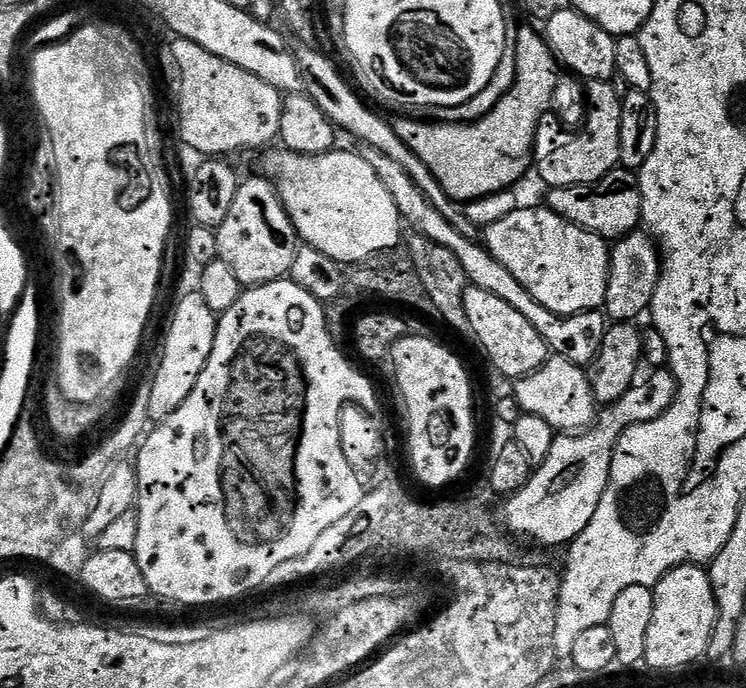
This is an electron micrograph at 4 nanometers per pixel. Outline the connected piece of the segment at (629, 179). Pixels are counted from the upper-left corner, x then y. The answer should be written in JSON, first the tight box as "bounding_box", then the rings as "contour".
{"bounding_box":[546,166,642,242],"contour":[[[618,166],[610,174],[598,178],[598,182],[582,186],[548,188],[546,194],[546,207],[550,211],[609,242],[621,240],[622,237],[637,231],[642,224],[640,177],[635,171],[626,168]]]}

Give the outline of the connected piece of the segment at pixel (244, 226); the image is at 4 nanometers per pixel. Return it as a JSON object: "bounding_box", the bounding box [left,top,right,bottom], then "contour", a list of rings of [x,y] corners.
{"bounding_box":[215,179,298,289],"contour":[[[245,179],[241,183],[234,194],[234,206],[230,206],[230,214],[226,214],[226,222],[215,229],[215,234],[218,259],[230,266],[241,289],[257,288],[285,279],[291,273],[298,247],[296,227],[267,179]]]}

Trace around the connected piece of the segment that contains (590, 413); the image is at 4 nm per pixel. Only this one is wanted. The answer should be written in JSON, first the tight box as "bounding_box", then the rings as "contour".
{"bounding_box":[514,354,598,434],"contour":[[[552,354],[548,361],[529,376],[522,376],[514,384],[514,395],[521,413],[543,418],[560,434],[576,434],[593,427],[598,416],[598,401],[583,367],[566,358]]]}

